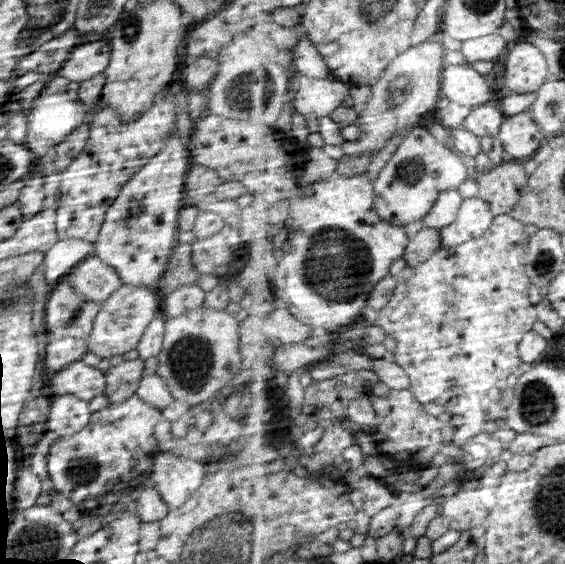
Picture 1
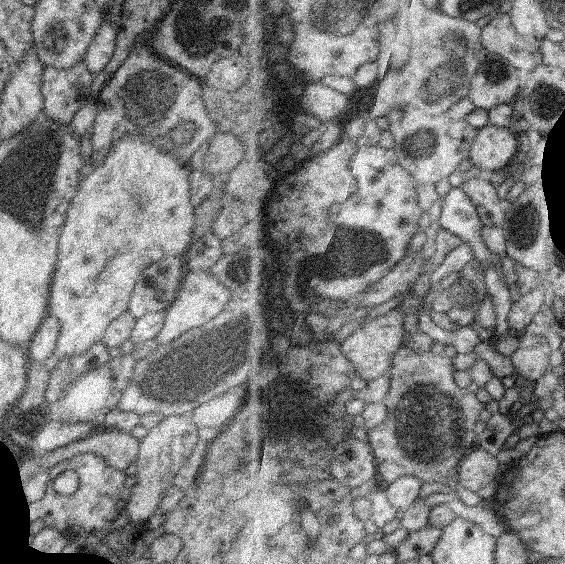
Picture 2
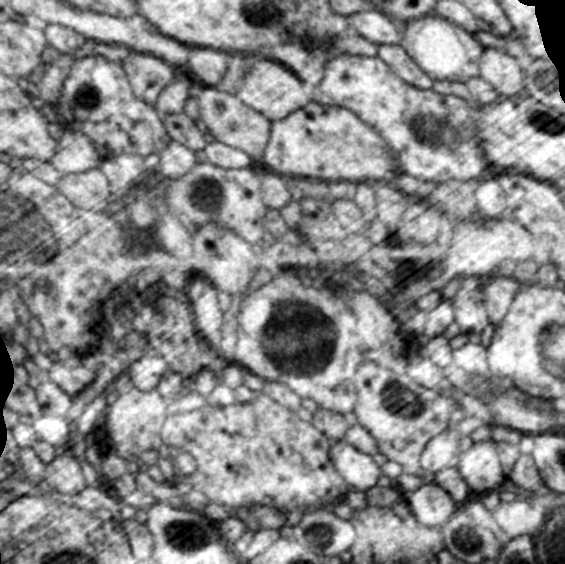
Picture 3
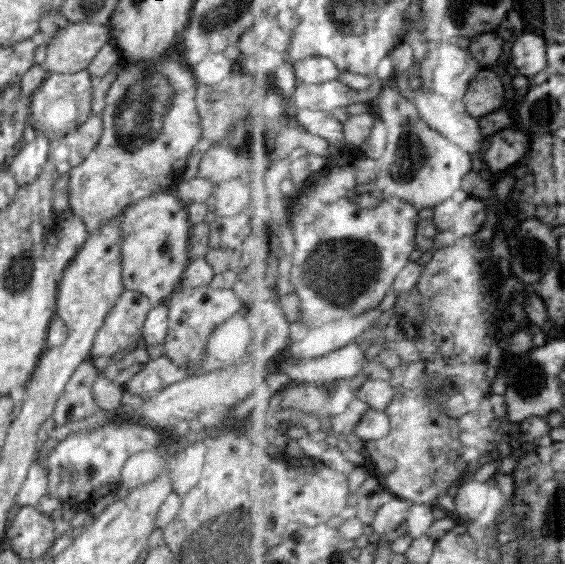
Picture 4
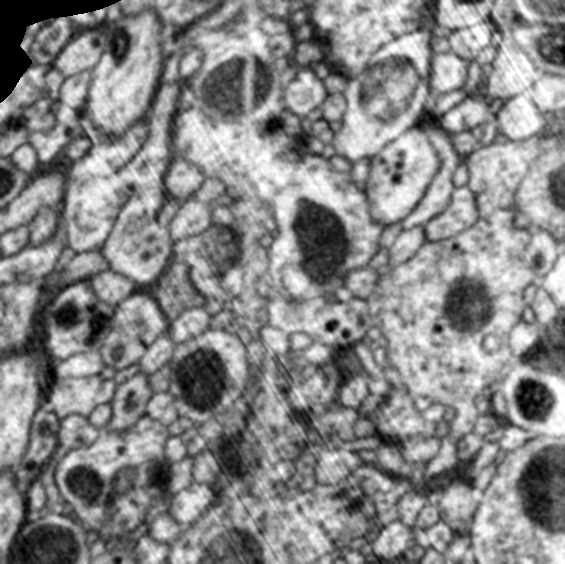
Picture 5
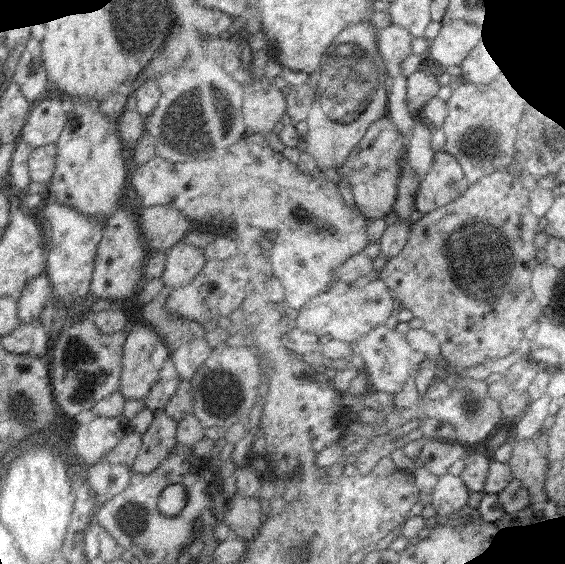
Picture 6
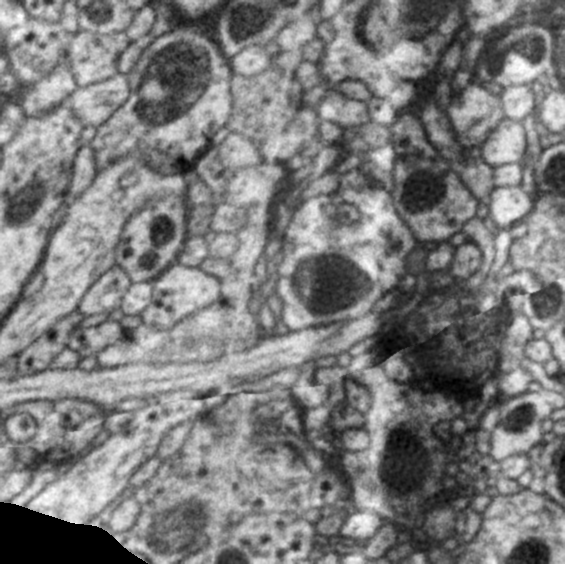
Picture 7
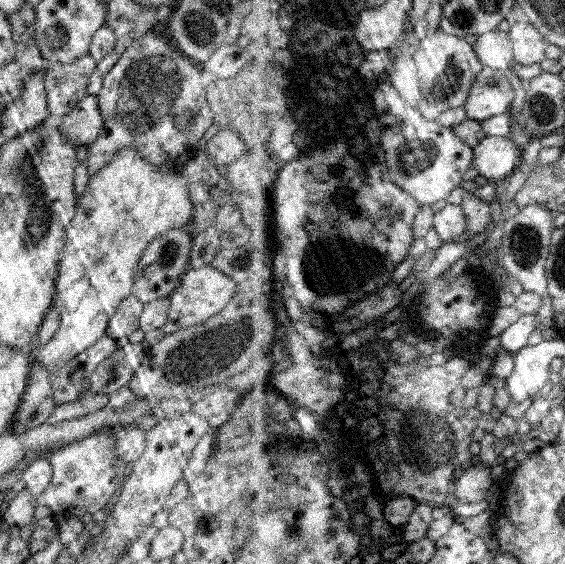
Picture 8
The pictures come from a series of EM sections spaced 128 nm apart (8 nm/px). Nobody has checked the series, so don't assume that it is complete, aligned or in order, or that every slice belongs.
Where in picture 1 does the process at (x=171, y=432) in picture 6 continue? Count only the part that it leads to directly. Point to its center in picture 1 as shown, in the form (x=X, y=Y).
(x=123, y=380)

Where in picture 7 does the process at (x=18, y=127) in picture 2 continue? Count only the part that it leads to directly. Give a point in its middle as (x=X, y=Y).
(x=37, y=100)

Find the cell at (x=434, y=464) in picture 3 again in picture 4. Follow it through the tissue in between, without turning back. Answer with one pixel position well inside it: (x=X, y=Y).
(x=439, y=111)

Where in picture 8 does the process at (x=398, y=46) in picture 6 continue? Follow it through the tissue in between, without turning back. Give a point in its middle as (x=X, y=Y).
(x=493, y=95)

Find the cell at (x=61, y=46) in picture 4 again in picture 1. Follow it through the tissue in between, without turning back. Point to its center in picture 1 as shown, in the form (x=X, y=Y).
(x=90, y=60)

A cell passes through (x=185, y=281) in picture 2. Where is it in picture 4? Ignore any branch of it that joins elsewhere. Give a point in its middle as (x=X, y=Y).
(x=193, y=313)

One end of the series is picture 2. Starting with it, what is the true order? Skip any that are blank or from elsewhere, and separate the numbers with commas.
2, 8, 7, 4, 3, 1, 5, 6

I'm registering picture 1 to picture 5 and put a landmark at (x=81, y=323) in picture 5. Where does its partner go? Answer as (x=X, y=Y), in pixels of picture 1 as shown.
(x=72, y=312)

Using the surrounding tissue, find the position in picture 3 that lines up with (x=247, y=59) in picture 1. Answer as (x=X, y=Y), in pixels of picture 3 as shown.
(x=504, y=237)

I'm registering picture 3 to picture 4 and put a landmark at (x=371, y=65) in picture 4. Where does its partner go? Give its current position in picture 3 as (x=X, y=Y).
(x=503, y=361)

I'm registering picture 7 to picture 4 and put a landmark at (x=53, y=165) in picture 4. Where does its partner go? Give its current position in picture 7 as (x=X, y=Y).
(x=67, y=125)

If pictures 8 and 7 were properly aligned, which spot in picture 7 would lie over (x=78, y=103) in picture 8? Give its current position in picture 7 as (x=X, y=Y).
(x=105, y=70)

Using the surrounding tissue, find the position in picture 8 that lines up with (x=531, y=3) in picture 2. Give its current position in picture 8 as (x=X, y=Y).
(x=527, y=17)

